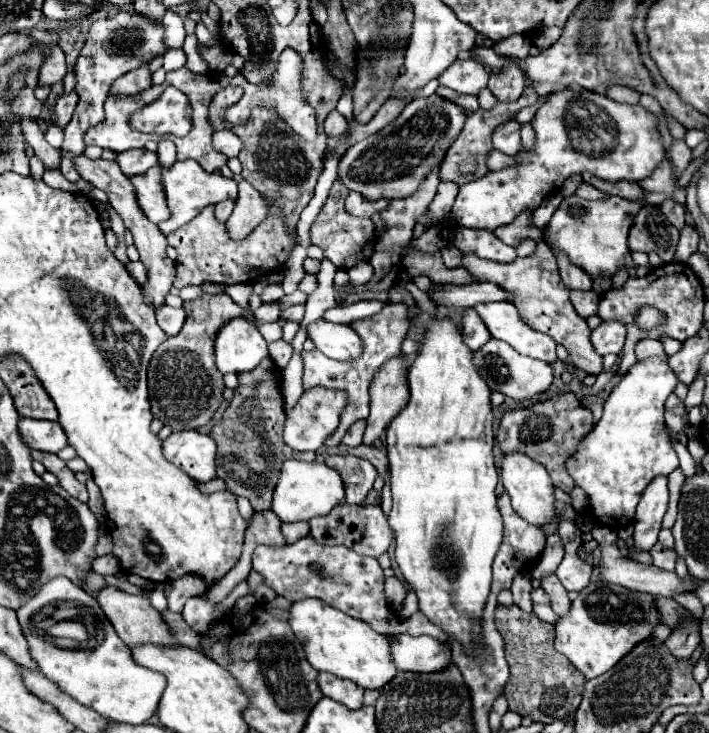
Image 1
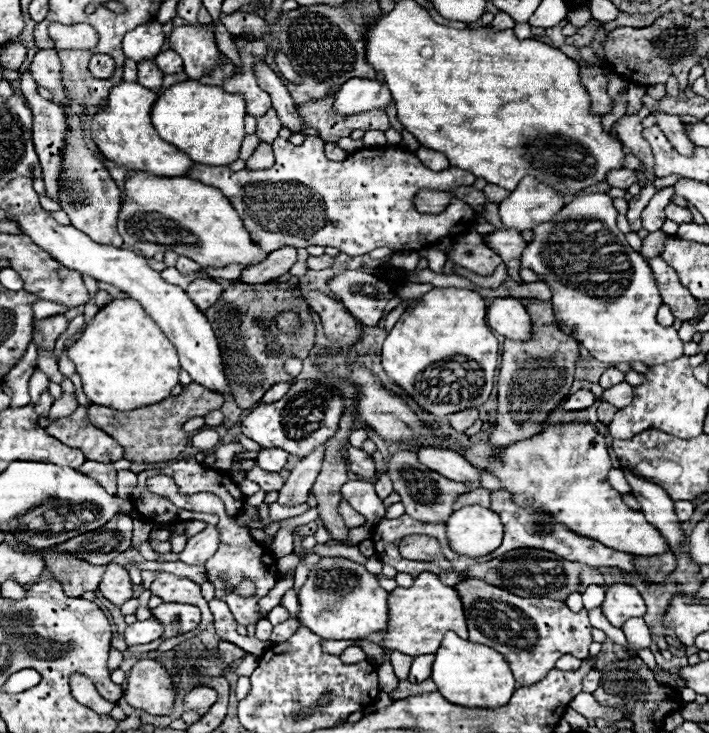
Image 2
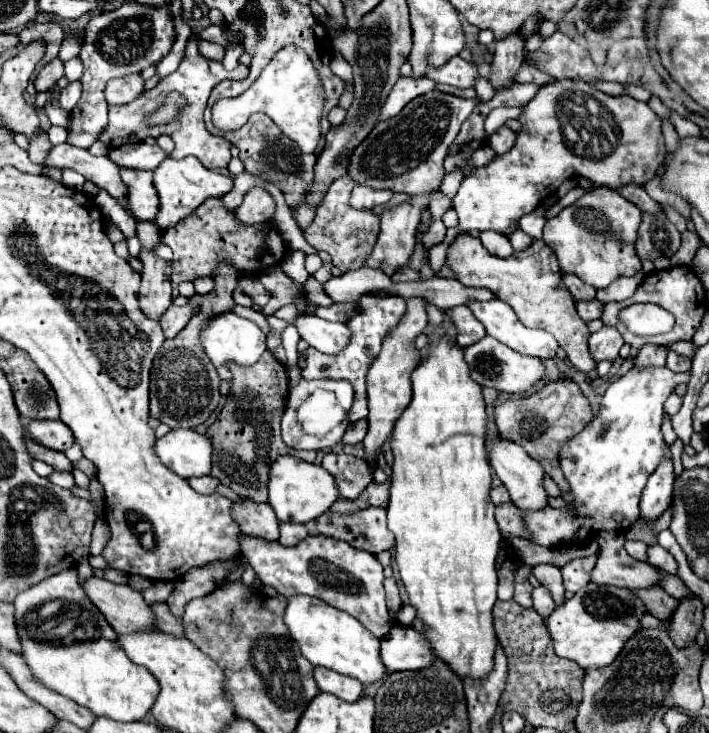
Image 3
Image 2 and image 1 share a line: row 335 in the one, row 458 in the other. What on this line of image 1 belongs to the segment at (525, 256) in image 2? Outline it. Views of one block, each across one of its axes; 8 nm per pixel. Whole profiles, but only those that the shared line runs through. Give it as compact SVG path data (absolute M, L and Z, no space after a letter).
M660 360L636 362L622 376L622 380L612 388L610 396L604 402L604 414L602 414L600 422L580 440L576 452L566 460L566 470L572 476L574 486L578 486L586 492L586 496L590 498L590 512L598 522L602 522L606 526L618 524L618 528L630 526L634 520L634 514L636 514L640 494L650 484L650 480L658 474L670 474L678 466L678 456L676 456L674 448L670 446L668 430L664 424L664 400L674 390L676 384L678 384L676 374Z

